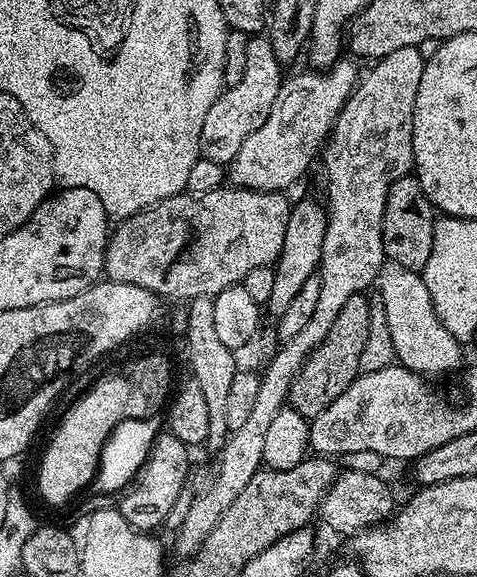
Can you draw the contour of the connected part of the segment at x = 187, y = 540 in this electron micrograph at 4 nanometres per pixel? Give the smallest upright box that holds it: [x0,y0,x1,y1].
[176,45,426,559]

